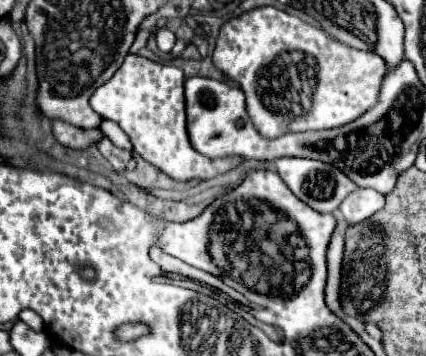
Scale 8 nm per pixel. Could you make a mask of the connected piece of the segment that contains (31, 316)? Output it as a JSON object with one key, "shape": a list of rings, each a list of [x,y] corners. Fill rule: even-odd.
{"shape":[[[24,309],[19,313],[19,319],[25,321],[25,323],[34,331],[43,331],[45,324],[43,319],[31,309]]]}

